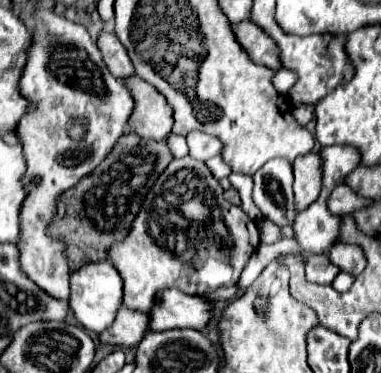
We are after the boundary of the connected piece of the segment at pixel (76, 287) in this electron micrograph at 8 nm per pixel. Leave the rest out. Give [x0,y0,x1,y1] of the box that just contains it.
[69,261,121,333]

